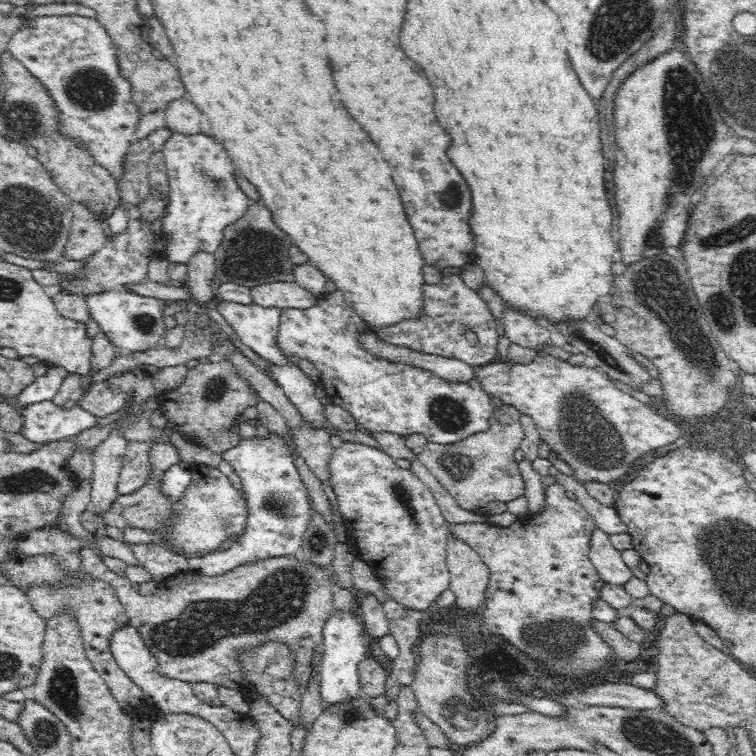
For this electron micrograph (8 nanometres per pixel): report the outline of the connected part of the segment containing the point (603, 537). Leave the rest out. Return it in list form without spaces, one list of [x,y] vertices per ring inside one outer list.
[[[592,530],[592,542],[589,543],[588,556],[596,567],[602,581],[624,587],[632,578],[634,572],[622,559],[622,553],[610,542],[609,535],[603,530]]]

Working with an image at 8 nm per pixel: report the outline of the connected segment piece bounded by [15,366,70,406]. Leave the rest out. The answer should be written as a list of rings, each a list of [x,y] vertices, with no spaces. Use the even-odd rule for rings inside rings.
[[[53,366],[48,368],[44,376],[36,377],[36,382],[30,384],[26,390],[22,390],[16,395],[16,401],[26,406],[26,404],[48,402],[53,399],[70,372],[63,366]]]

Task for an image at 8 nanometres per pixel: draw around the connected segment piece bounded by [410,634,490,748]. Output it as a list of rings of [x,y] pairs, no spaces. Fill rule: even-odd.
[[[450,634],[448,638],[428,636],[420,646],[420,670],[416,681],[410,685],[417,700],[417,708],[432,722],[435,722],[453,748],[467,747],[484,741],[484,734],[490,726],[490,716],[478,706],[478,700],[464,688],[460,688],[460,676],[466,670],[466,652],[460,636]]]

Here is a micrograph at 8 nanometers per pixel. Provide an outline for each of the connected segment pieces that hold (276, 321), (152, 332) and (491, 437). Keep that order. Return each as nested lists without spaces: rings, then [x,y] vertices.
[[[223,300],[217,301],[216,307],[234,329],[242,344],[263,356],[267,361],[272,361],[272,364],[291,363],[284,358],[282,350],[277,346],[281,320],[279,307],[263,307],[254,303],[238,304]]]
[[[115,289],[100,291],[100,294],[88,294],[85,301],[92,320],[99,325],[101,332],[109,338],[109,341],[118,348],[128,348],[132,352],[142,352],[148,349],[155,351],[165,337],[160,299]]]
[[[504,416],[504,424],[490,420],[488,430],[464,438],[454,444],[428,443],[418,459],[435,479],[468,511],[485,510],[490,502],[512,502],[526,494],[526,481],[520,471],[516,452],[524,440],[523,426]]]

